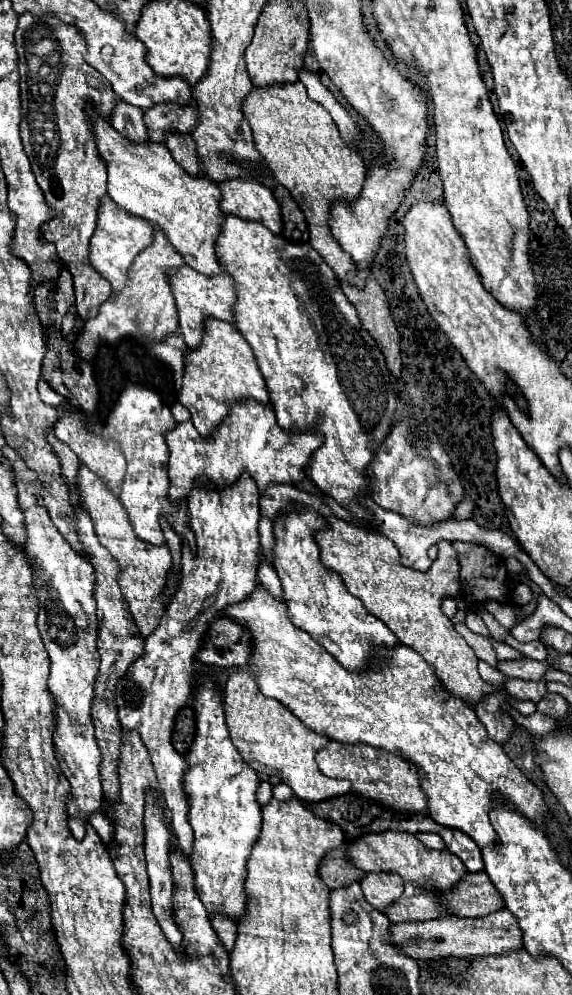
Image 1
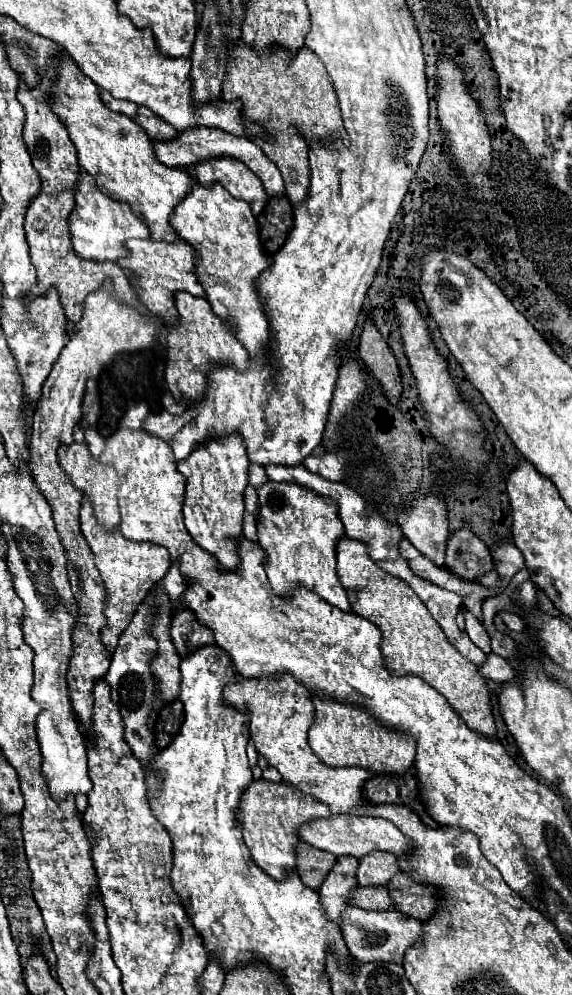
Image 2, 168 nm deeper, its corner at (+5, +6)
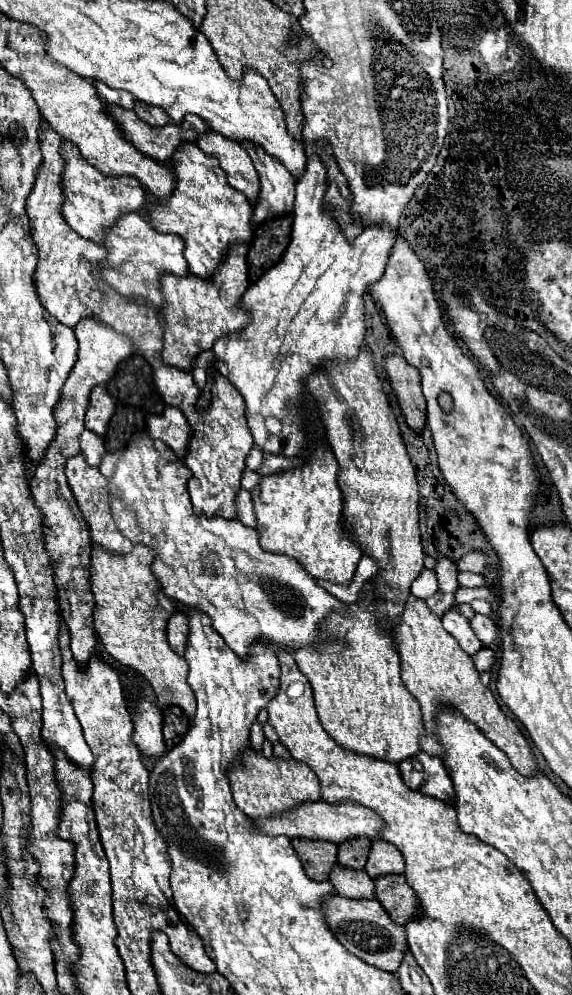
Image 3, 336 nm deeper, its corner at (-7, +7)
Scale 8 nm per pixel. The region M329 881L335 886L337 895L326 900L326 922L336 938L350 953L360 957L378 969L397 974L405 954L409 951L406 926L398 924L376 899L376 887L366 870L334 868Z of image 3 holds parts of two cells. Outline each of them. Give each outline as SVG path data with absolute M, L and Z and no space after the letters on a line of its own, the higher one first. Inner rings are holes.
M334 868L329 881L335 886L337 894L345 899L376 899L376 887L366 870Z
M338 894L325 902L326 922L350 953L378 969L397 974L409 951L406 926L398 924L377 899L345 899Z

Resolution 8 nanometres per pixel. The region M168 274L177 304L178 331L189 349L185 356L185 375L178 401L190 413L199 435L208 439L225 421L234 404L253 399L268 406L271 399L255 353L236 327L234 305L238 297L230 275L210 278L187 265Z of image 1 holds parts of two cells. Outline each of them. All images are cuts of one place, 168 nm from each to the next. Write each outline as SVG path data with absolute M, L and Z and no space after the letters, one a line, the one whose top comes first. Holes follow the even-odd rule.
M183 266L169 271L169 280L173 290L174 300L177 304L179 328L178 331L185 339L188 349L200 346L205 335L205 324L208 318L216 318L236 327L234 305L237 302L236 288L230 275L221 275L210 278L189 266Z
M208 318L205 329L200 346L186 352L185 375L179 389L178 401L190 413L199 435L208 439L225 421L234 404L253 399L268 406L271 399L255 353L237 327L216 318Z

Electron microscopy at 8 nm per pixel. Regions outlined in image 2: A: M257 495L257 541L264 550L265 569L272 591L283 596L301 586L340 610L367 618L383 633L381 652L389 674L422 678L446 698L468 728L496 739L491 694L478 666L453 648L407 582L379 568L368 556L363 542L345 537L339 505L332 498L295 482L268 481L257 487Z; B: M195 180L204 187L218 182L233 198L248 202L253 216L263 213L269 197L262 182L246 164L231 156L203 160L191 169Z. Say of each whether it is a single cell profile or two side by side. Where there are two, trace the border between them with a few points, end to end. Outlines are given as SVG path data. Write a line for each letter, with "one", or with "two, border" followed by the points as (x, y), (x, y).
A: two, border (344, 537), (337, 543), (336, 547), (336, 572), (351, 610)
B: one

